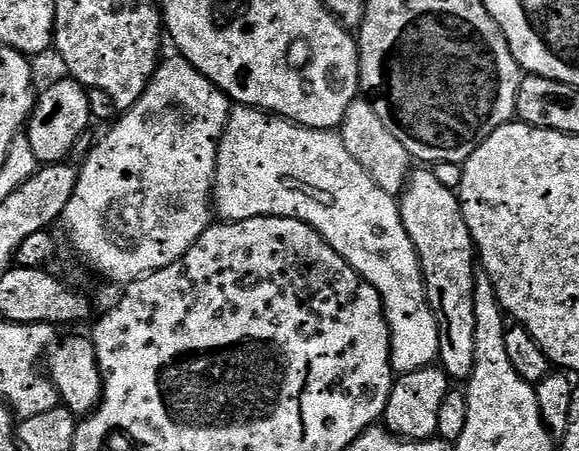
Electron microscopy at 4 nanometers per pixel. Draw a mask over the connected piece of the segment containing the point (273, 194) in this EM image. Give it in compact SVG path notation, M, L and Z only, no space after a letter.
M233 107L216 152L212 202L215 215L224 222L249 220L255 216L281 216L306 222L367 284L378 290L392 343L393 373L417 372L437 363L440 355L438 322L424 292L420 259L406 234L397 197L388 196L386 190L362 170L360 163L350 158L350 150L346 150L335 131L307 128L258 108Z

